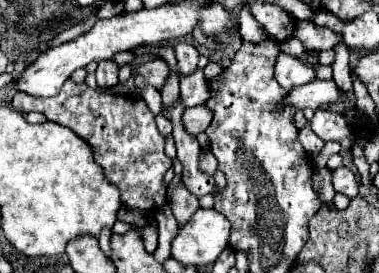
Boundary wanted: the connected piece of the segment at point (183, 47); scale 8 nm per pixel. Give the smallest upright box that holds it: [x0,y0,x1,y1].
[175,41,199,73]

